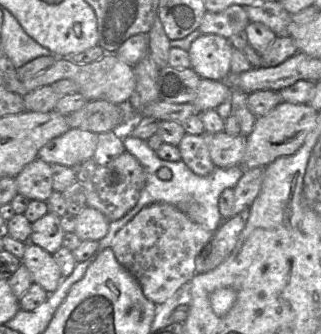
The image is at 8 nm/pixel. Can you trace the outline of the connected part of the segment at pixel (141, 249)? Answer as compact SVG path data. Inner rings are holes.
M154 203L142 208L116 234L111 248L117 261L139 282L144 296L159 305L191 281L196 274L196 258L208 247L213 235L176 206Z

